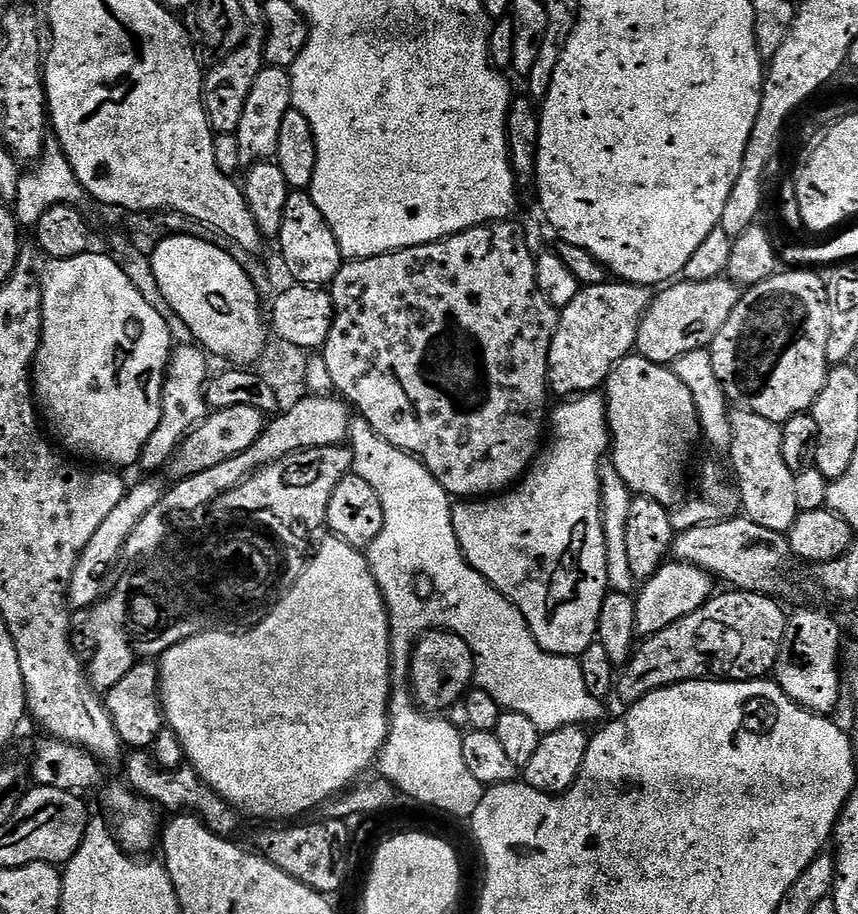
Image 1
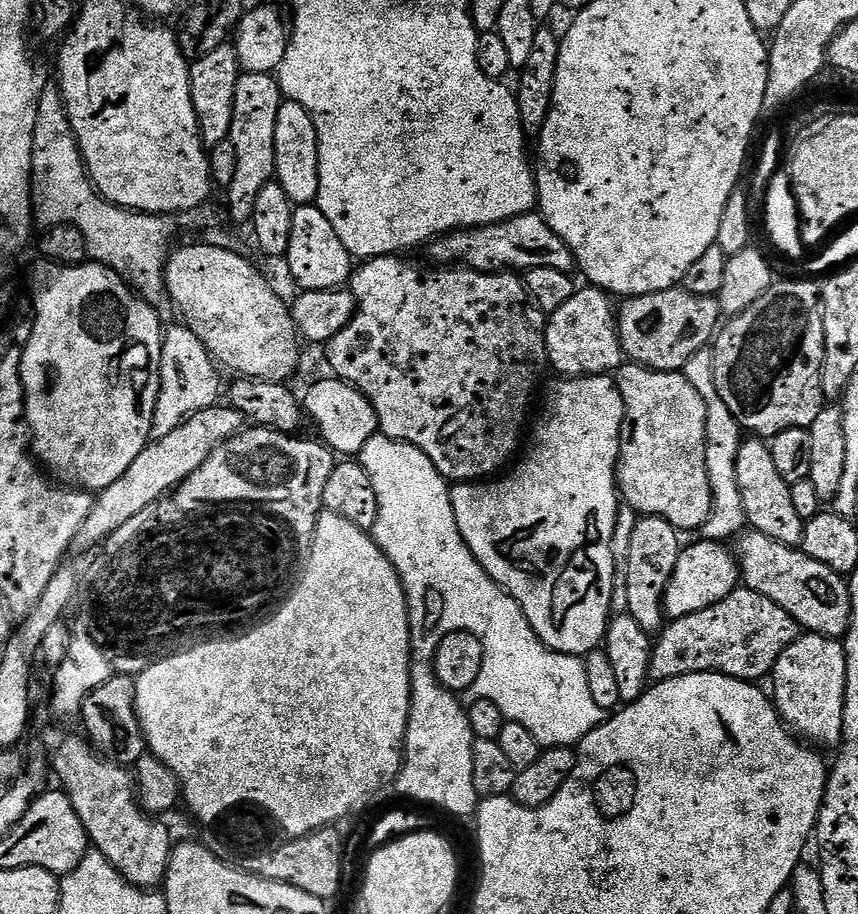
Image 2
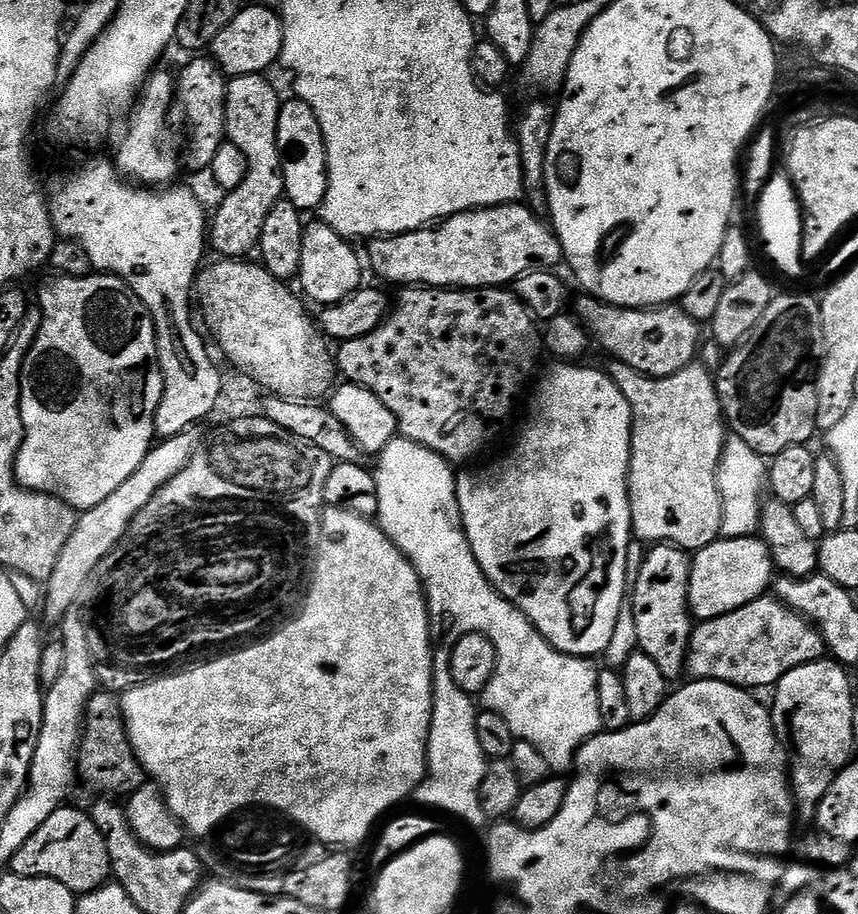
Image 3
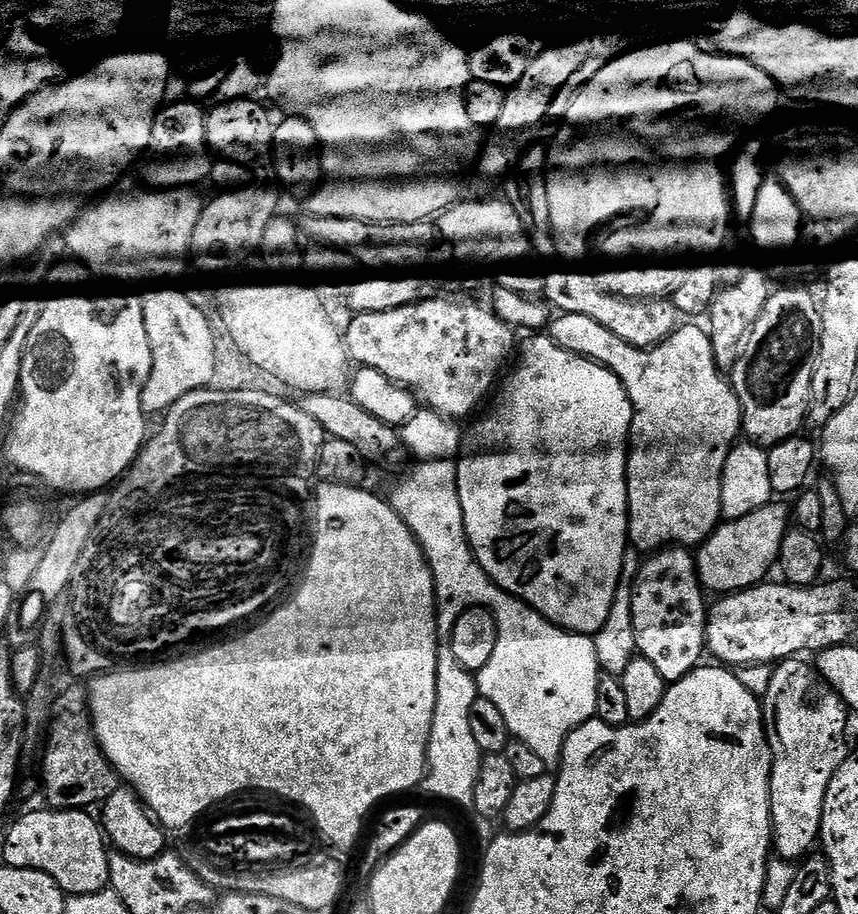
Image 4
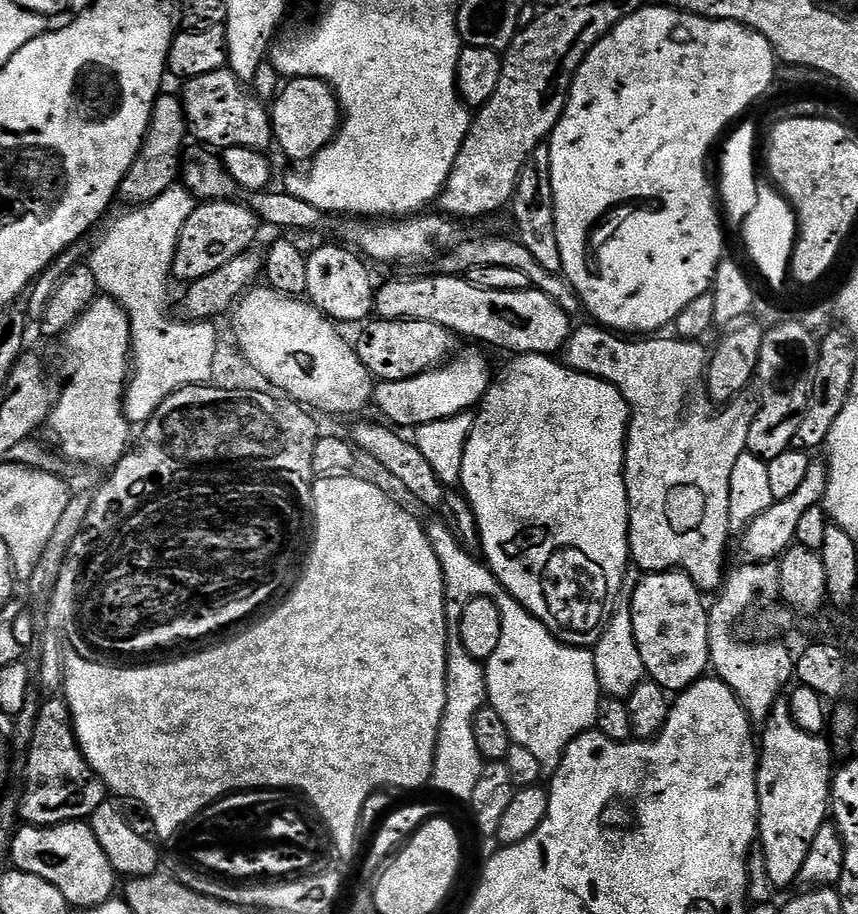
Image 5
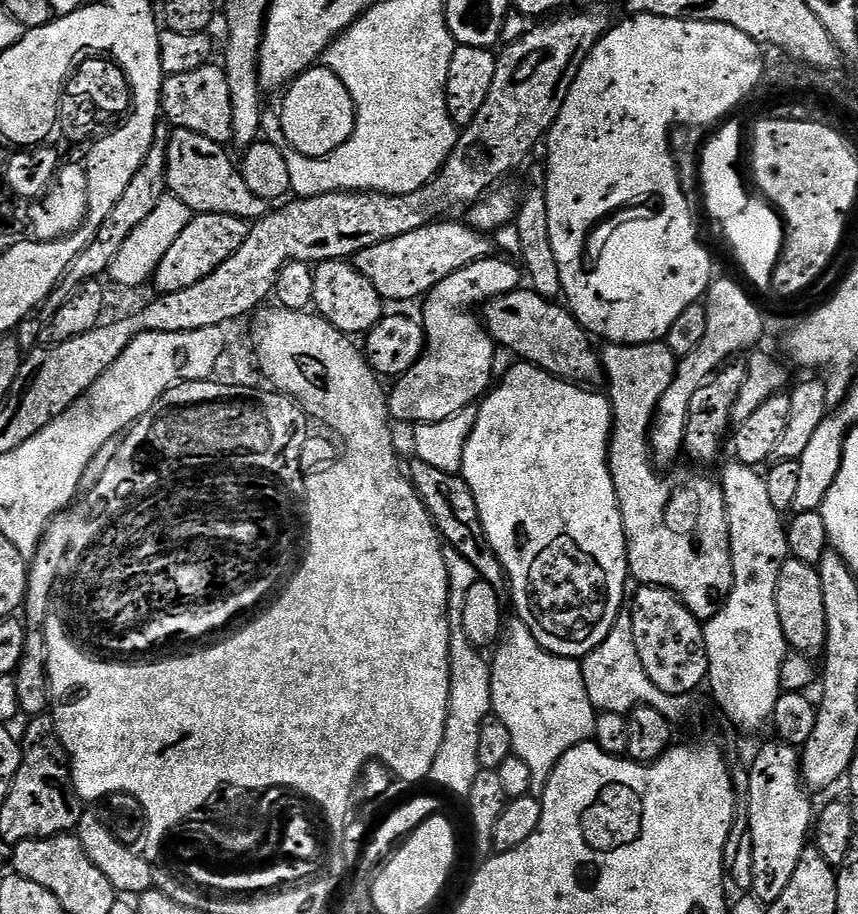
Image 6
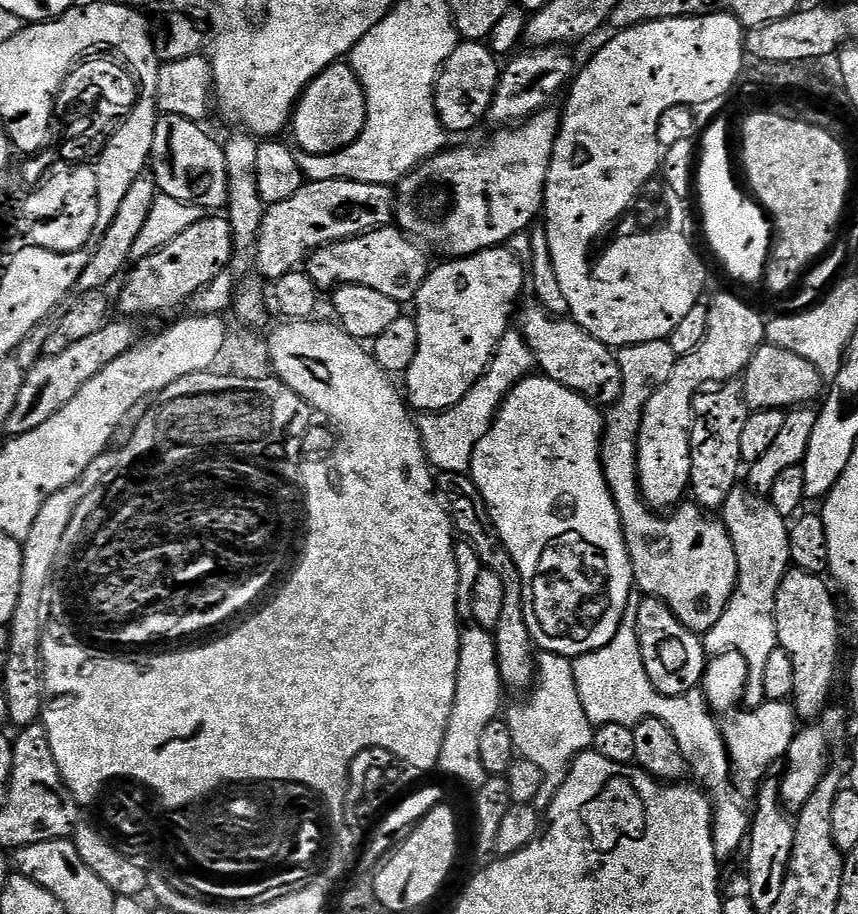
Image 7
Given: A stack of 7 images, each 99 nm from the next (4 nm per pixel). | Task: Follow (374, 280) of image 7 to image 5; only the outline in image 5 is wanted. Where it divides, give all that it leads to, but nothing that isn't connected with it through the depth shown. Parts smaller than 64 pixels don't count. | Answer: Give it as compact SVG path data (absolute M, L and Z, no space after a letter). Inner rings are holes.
M484 236L481 240L461 239L460 243L451 252L440 257L438 261L439 271L444 274L472 274L481 268L505 268L506 270L518 270L526 274L529 285L546 294L562 310L569 314L576 314L581 311L580 297L577 296L572 285L564 279L559 272L545 270L539 262L530 255L530 250L520 244L519 239L508 236ZM473 271L473 272L472 272ZM472 272L472 273L468 273Z

